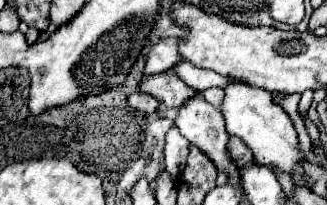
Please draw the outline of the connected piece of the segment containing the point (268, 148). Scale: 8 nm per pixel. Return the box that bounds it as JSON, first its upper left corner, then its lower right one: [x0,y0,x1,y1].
[221,82,311,188]

